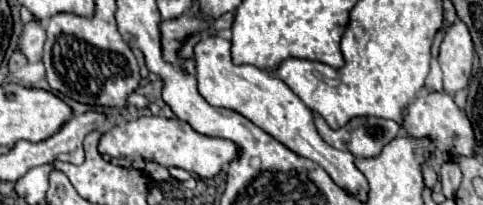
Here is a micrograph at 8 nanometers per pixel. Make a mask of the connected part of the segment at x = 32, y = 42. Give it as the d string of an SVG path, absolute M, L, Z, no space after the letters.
M30 20L24 24L24 36L22 36L22 52L28 58L28 62L42 60L42 46L46 42L46 28L40 20Z

